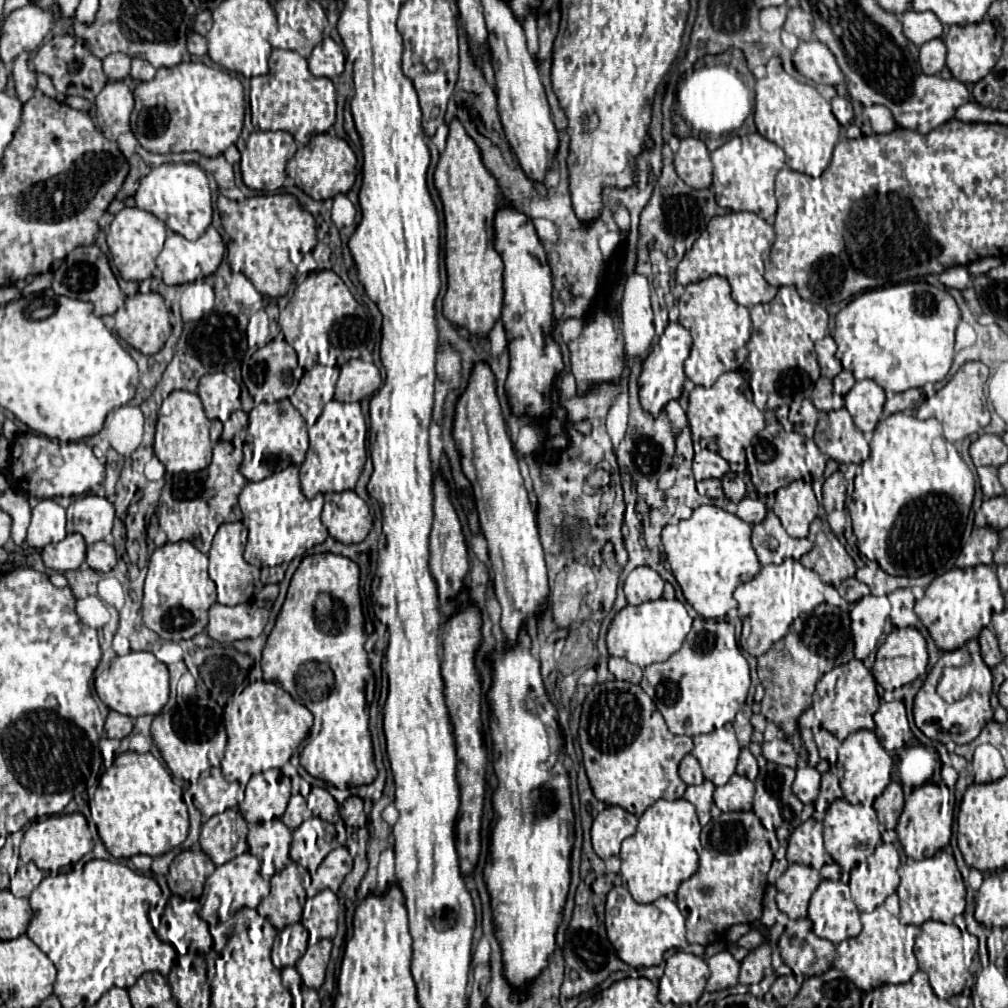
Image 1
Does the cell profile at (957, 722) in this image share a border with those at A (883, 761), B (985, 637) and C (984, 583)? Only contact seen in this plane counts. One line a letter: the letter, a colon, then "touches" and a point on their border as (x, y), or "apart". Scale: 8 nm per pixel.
A: apart
B: touches (981, 655)
C: touches (959, 646)

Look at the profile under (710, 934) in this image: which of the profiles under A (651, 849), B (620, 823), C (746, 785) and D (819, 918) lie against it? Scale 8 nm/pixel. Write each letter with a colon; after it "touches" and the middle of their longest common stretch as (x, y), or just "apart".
A: touches (698, 863)
B: apart
C: touches (737, 810)
D: apart

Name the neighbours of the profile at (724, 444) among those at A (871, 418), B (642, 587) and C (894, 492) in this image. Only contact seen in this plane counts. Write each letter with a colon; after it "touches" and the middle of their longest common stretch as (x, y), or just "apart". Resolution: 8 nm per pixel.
A: apart
B: apart
C: apart

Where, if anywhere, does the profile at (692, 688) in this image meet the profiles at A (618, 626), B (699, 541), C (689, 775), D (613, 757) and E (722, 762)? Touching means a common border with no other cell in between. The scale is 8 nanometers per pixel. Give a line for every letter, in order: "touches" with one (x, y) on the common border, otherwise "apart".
A: touches (674, 652)
B: touches (711, 617)
C: apart
D: touches (661, 714)
E: touches (712, 730)

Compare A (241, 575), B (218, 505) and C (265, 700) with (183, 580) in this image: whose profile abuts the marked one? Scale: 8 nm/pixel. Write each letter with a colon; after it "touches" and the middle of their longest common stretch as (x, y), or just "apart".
A: touches (211, 578)
B: touches (191, 544)
C: apart

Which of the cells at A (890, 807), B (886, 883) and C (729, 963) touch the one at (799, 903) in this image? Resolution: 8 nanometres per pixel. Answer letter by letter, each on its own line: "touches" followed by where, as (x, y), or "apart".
A: apart
B: apart
C: apart

